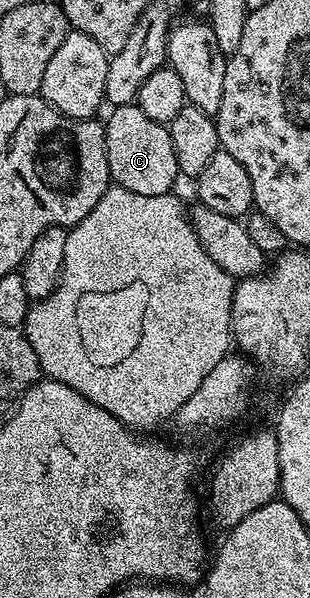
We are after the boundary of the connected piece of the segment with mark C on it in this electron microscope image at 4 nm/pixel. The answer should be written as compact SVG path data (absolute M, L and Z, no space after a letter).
M115 106L108 111L109 119L104 119L105 147L107 148L107 164L109 177L116 185L127 188L127 192L139 192L139 196L163 196L174 189L179 171L175 158L175 144L171 144L169 127L164 122L151 120L147 112L136 106Z

